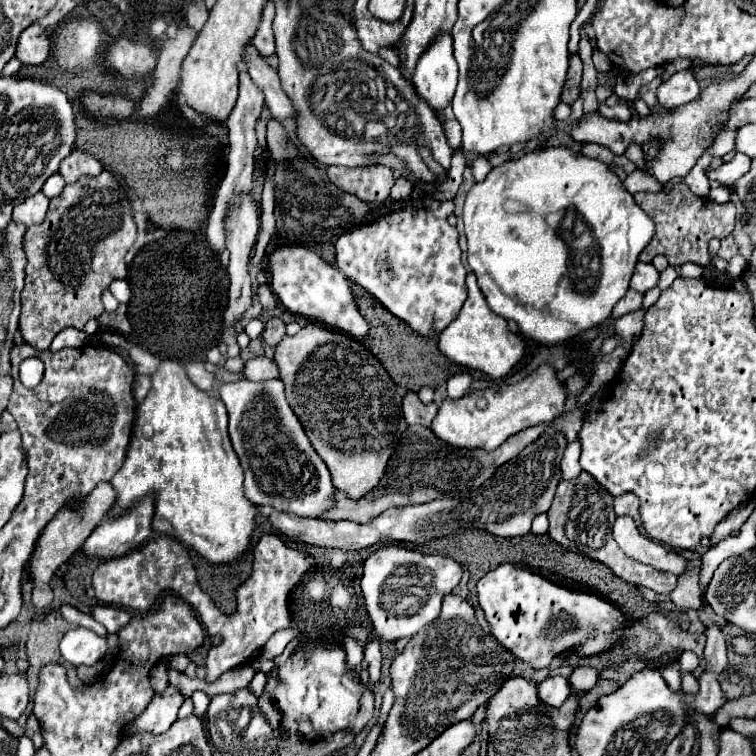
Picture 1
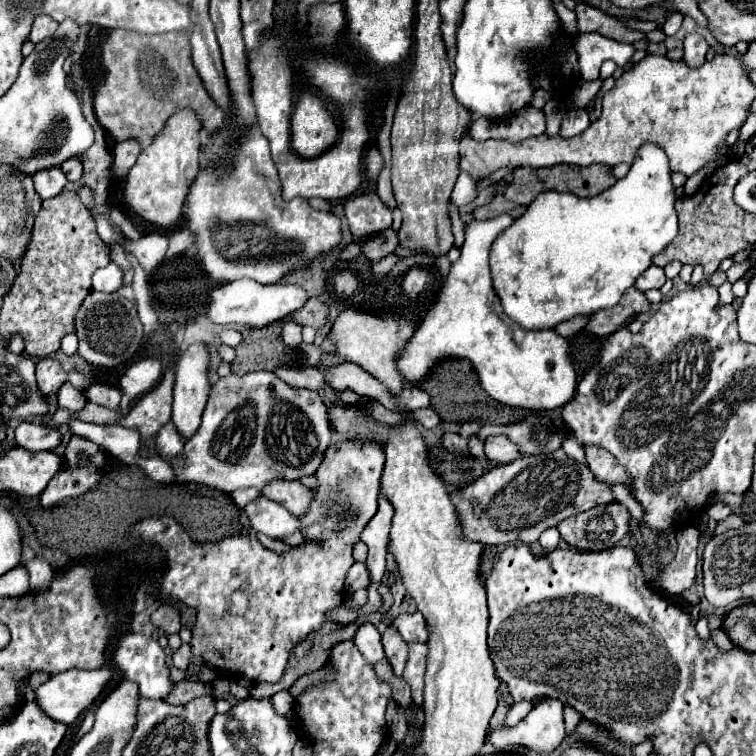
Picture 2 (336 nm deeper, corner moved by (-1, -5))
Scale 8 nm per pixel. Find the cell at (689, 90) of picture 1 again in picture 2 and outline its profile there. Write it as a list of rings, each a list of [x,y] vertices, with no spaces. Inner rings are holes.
[[[692,32],[686,36],[684,40],[684,62],[690,68],[700,68],[700,64],[706,62],[706,52],[708,52],[708,42],[704,40],[704,36]]]

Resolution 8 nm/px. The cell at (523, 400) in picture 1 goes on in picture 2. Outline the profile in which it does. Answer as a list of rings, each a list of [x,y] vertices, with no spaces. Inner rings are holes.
[[[505,435],[490,436],[486,440],[484,450],[486,450],[486,456],[498,466],[504,466],[508,462],[514,462],[514,460],[522,458],[517,445]]]

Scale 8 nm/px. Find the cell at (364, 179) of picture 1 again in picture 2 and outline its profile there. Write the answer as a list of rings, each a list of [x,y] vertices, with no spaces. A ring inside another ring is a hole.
[[[360,192],[344,202],[344,216],[354,240],[366,240],[392,226],[392,210],[386,208],[376,192]]]

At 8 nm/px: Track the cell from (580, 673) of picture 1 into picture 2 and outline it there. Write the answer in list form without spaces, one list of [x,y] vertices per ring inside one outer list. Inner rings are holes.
[[[564,706],[564,723],[566,728],[566,733],[568,735],[572,734],[582,719],[582,716],[579,712],[574,712],[572,708],[568,708],[568,706]]]

